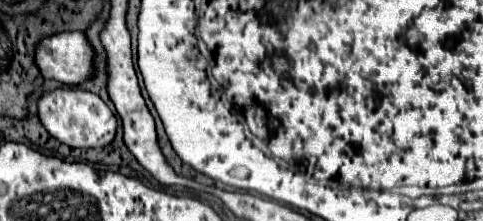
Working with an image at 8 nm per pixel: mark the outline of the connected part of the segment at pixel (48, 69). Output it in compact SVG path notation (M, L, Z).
M63 31L51 37L43 37L35 47L33 61L45 79L55 79L65 85L77 85L77 83L83 83L91 75L93 71L91 59L93 59L93 51L87 45L85 35L81 31Z

